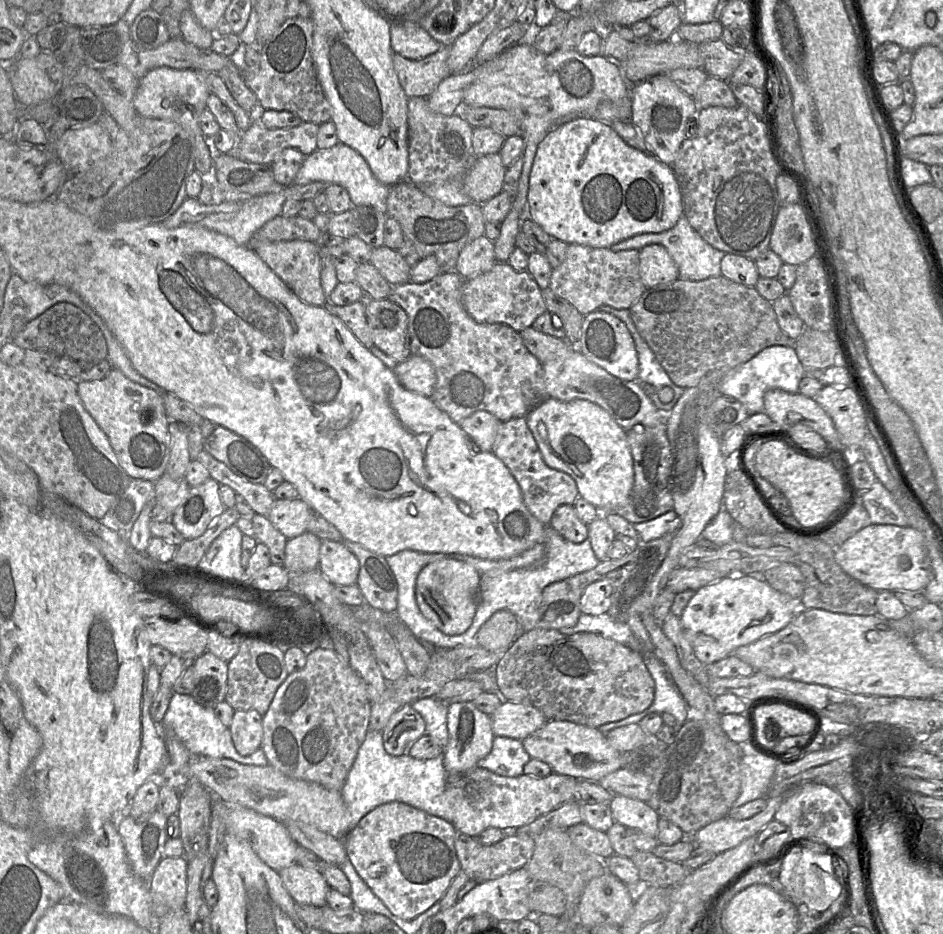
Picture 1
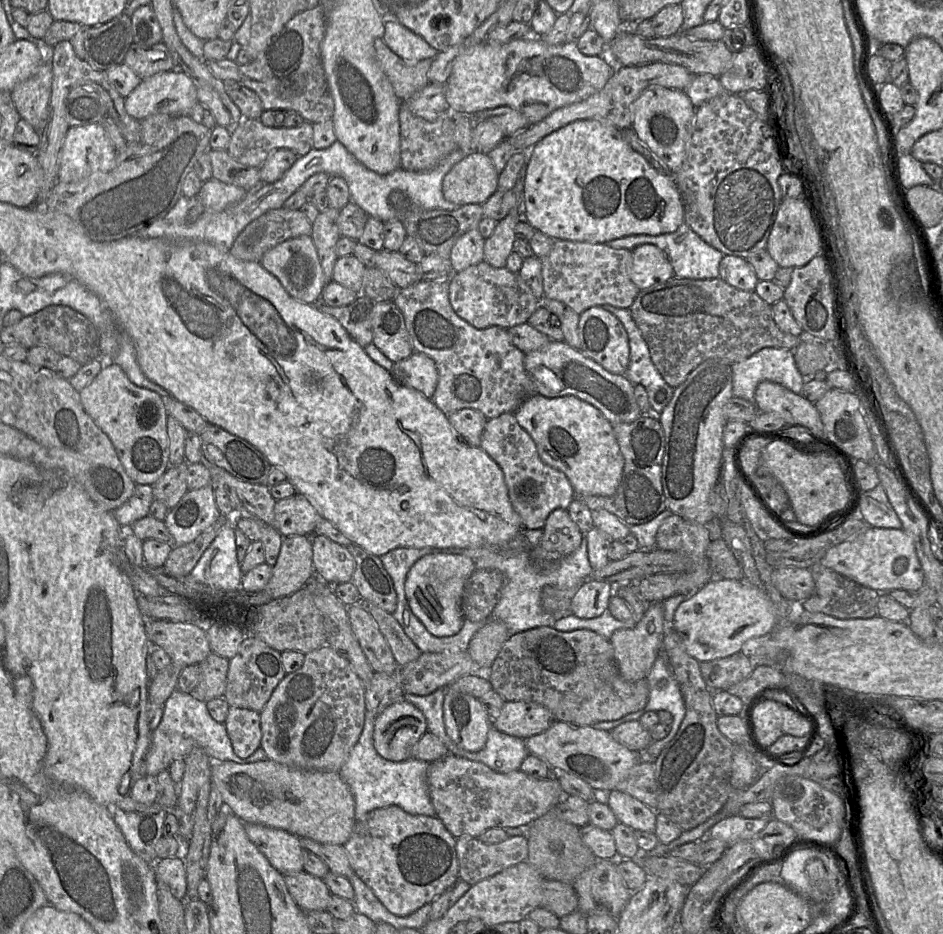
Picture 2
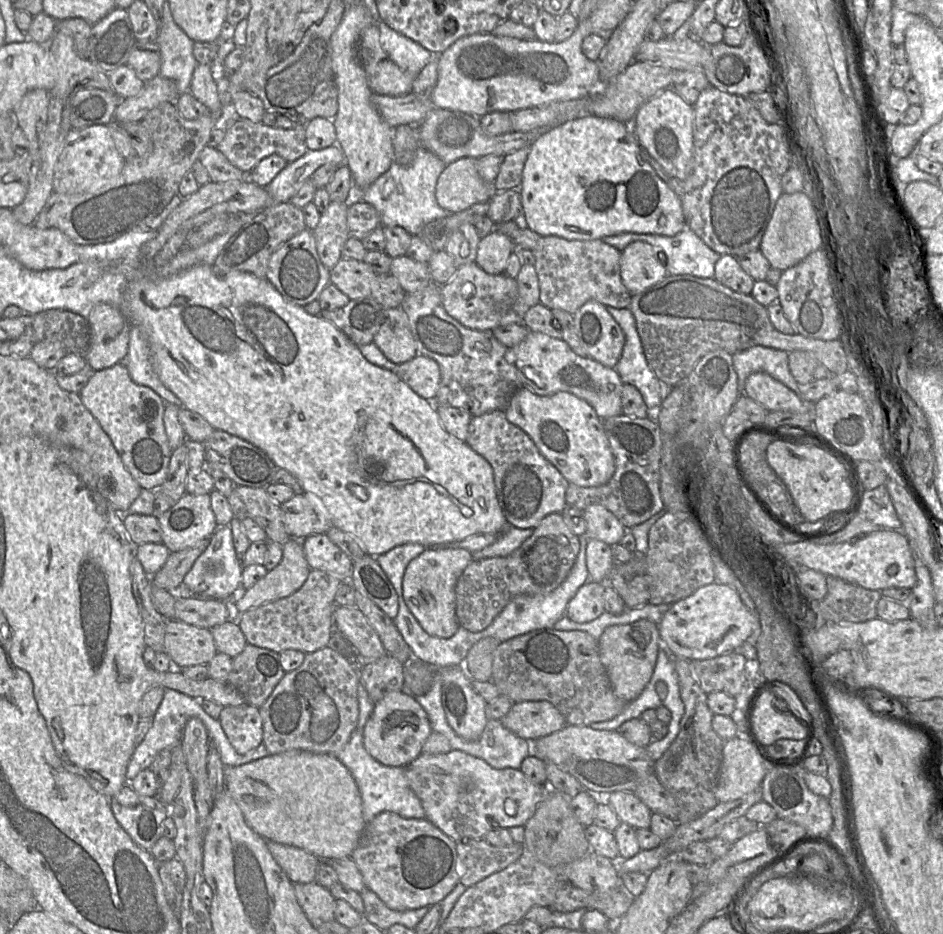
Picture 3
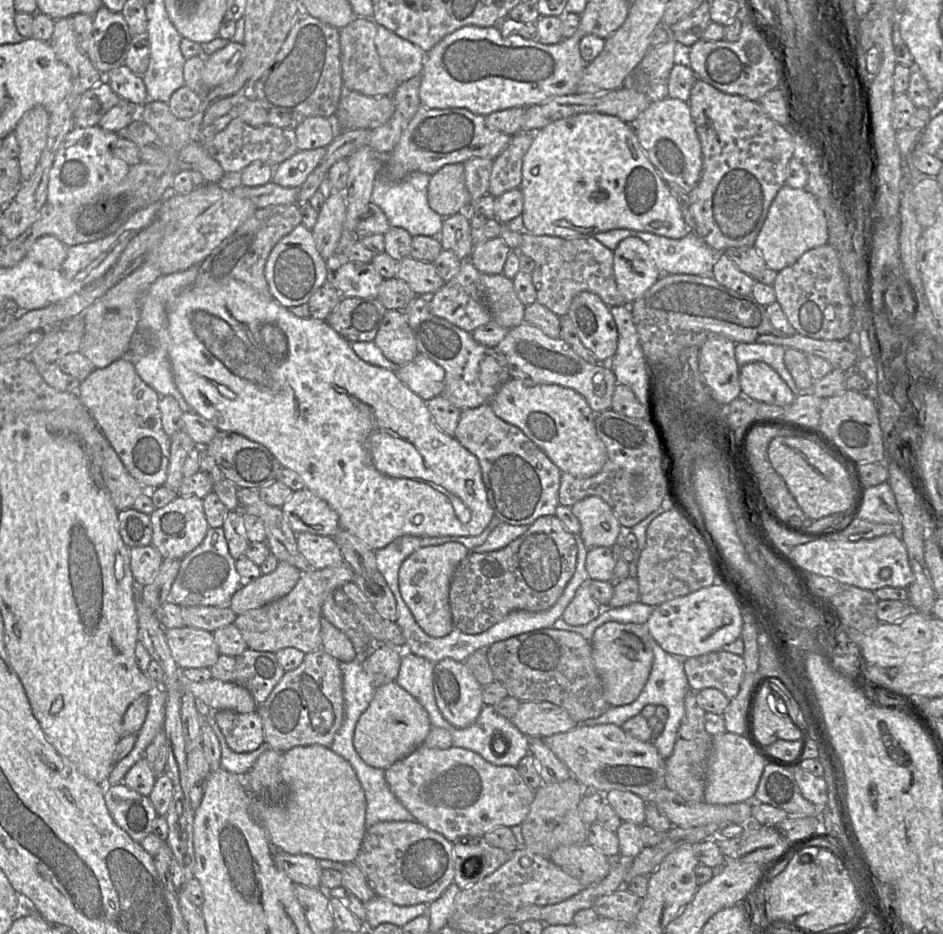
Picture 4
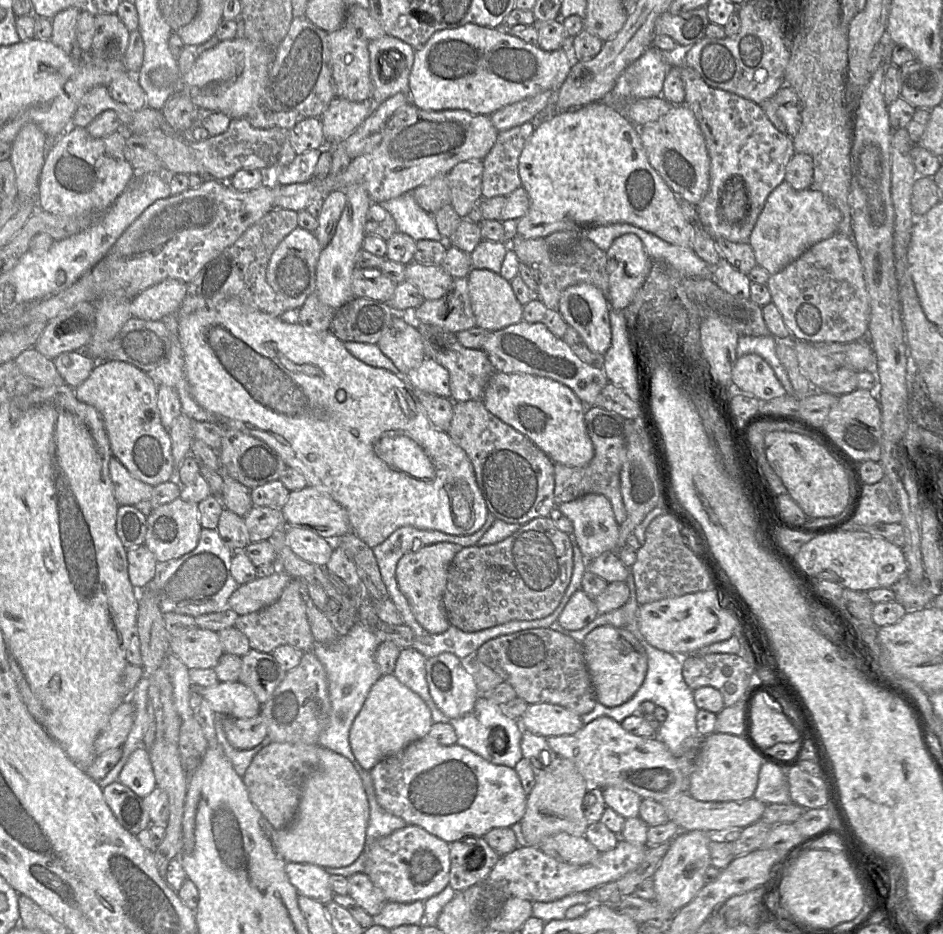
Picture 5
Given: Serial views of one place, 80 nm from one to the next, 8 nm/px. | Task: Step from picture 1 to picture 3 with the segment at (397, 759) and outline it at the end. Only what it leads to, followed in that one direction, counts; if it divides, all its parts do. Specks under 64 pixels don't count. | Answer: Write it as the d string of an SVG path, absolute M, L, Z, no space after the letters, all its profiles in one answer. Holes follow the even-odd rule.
M361 683L358 686L357 698L359 703L357 726L347 744L336 757L347 767L358 786L362 798L362 813L365 823L367 824L382 812L393 812L407 819L425 818L421 801L409 786L406 767L385 766L365 750L363 731L367 720L373 712L375 703L370 699Z

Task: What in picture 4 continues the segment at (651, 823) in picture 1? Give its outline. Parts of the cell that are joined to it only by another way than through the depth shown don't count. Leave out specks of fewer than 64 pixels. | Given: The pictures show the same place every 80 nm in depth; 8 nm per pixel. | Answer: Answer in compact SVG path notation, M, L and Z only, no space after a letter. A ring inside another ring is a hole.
M611 790L604 795L606 801L623 822L632 822L642 826L645 824L645 807L647 801L641 796L621 790Z

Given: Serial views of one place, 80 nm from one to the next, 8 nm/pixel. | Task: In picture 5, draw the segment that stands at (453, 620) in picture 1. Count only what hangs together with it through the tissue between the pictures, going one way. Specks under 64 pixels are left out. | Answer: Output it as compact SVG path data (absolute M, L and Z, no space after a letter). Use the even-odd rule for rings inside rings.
M437 543L404 555L397 564L396 580L399 590L407 599L417 622L431 634L442 634L450 627L443 597L449 565L462 548L458 544Z

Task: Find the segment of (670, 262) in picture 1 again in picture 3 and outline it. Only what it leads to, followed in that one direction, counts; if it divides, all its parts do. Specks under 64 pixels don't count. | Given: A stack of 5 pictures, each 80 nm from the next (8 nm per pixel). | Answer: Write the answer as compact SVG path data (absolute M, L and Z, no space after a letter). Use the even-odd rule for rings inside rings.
M634 241L621 251L621 279L635 296L668 276L665 267L666 256L661 250L643 241Z

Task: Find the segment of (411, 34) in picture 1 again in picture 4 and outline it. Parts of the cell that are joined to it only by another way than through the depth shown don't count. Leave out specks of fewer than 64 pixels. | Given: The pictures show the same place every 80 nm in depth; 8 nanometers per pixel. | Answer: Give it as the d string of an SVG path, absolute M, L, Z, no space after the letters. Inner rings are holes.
M377 25L377 27L375 45L386 73L399 85L420 75L425 52L384 26Z

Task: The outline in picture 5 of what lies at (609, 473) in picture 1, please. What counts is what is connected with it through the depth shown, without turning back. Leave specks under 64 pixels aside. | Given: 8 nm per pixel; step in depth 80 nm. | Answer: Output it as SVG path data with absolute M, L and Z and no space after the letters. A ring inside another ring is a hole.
M495 372L481 400L490 413L528 437L554 463L583 467L594 457L584 420L586 405L564 384L531 374Z

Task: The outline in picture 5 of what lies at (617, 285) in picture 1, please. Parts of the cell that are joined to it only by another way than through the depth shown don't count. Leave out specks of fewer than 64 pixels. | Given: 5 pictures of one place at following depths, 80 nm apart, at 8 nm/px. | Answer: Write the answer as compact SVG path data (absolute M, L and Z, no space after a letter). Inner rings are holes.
M515 236L509 242L519 261L527 265L538 282L537 299L554 311L559 309L559 300L563 291L572 285L587 283L599 288L608 300L609 276L607 273L607 255L593 241L581 236L578 242L564 252L554 252L545 238L525 239Z

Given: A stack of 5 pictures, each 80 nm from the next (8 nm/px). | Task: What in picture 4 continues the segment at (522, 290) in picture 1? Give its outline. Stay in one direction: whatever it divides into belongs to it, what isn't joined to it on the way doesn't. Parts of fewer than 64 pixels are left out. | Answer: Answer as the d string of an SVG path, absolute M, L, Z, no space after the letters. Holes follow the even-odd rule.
M469 261L430 298L430 311L466 332L491 322L491 315L480 296L480 272Z

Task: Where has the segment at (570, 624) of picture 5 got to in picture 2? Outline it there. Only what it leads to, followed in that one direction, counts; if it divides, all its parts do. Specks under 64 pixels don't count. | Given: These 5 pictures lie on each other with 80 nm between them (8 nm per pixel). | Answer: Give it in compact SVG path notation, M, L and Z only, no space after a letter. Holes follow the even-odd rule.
M587 579L572 599L572 615L582 619L601 616L608 610L609 600L615 587L609 582Z

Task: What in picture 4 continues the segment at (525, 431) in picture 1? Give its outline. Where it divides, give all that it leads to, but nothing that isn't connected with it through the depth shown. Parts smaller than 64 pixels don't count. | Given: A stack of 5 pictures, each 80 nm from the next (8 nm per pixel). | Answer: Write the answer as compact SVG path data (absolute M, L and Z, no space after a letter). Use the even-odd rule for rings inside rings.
M489 403L477 408L463 410L454 438L477 457L488 503L493 509L494 516L500 522L515 526L529 526L539 517L555 514L555 510L559 505L559 487L562 472L518 427L497 417Z

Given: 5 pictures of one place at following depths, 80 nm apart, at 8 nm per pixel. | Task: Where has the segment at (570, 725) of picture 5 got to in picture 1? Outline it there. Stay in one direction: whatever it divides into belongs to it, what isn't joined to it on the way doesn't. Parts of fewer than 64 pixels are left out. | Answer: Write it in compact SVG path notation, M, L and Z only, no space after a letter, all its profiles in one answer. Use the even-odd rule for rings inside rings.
M504 699L490 718L494 736L520 741L540 729L547 722L542 712L532 705Z

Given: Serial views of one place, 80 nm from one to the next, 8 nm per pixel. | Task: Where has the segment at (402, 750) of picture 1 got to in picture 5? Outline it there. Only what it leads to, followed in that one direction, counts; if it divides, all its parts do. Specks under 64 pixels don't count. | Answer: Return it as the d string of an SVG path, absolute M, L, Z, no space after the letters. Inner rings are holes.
M393 674L383 675L369 691L365 703L350 729L353 755L364 770L370 771L384 758L395 755L409 744L425 738L432 726L431 712L425 702Z

